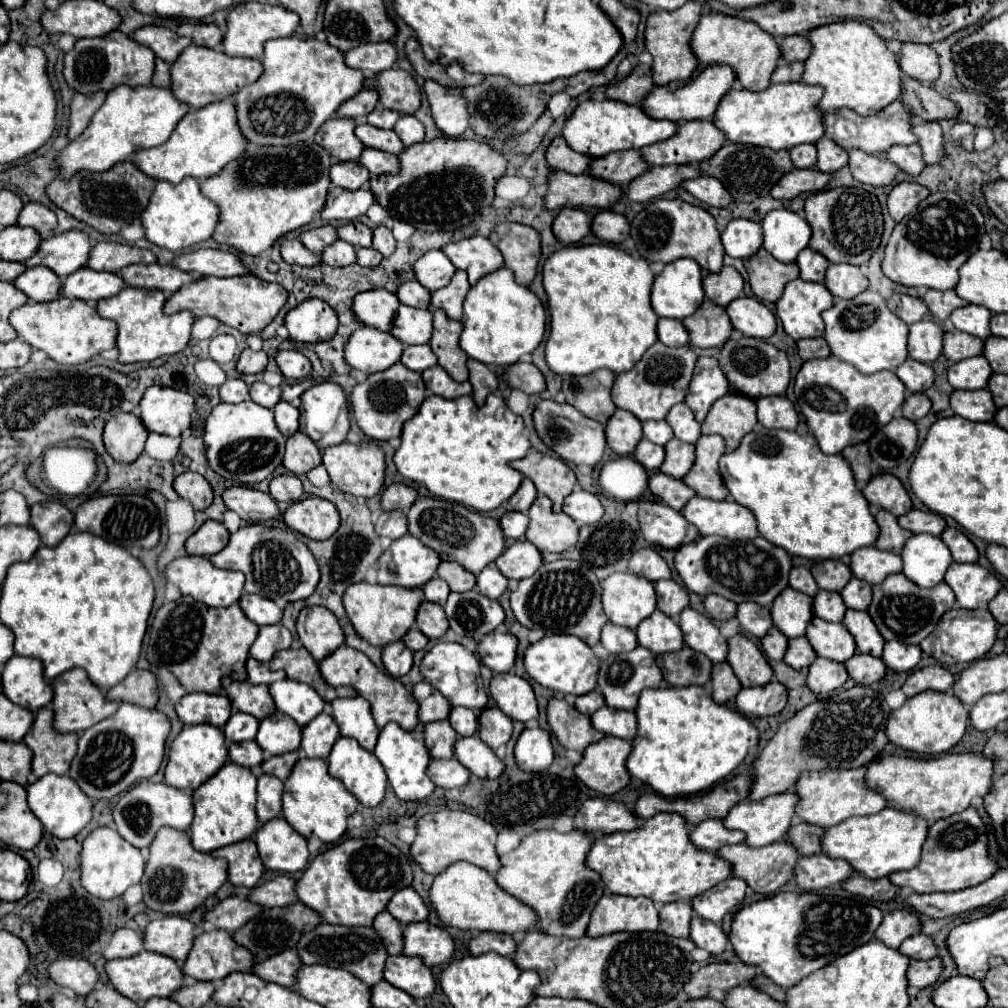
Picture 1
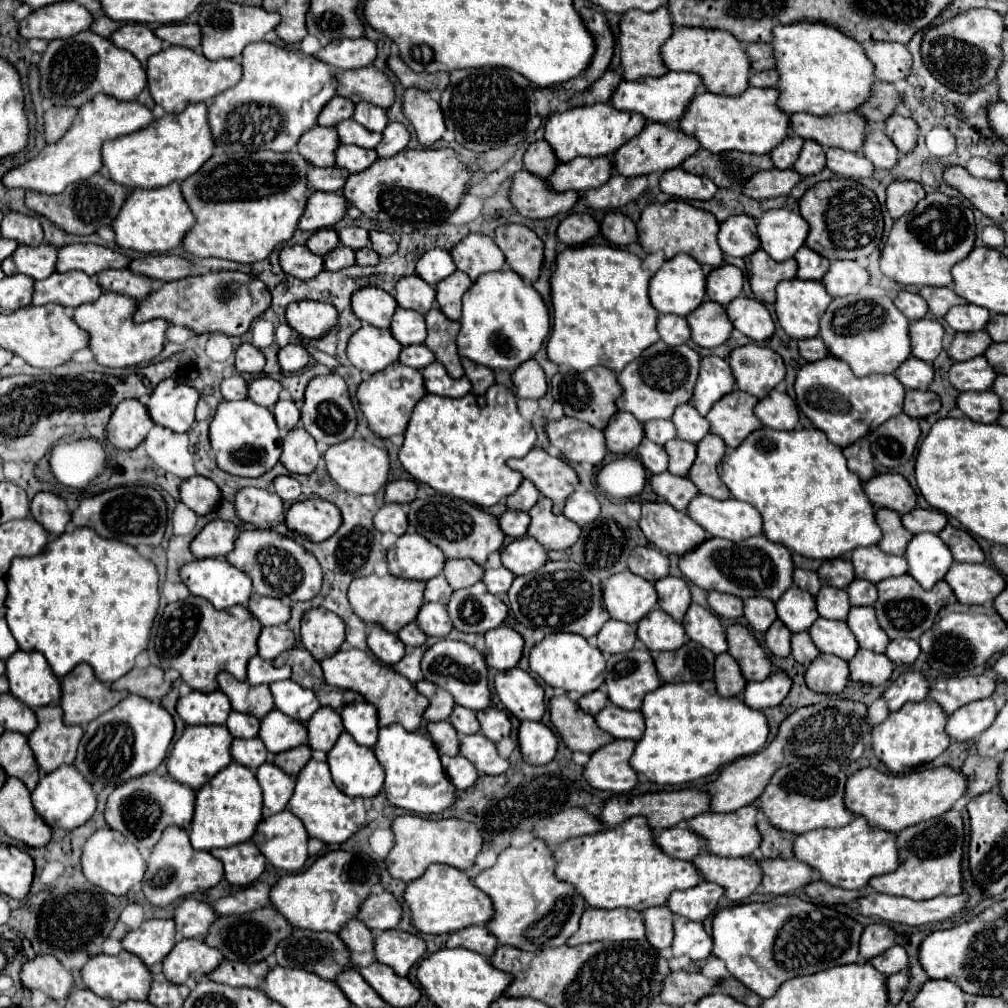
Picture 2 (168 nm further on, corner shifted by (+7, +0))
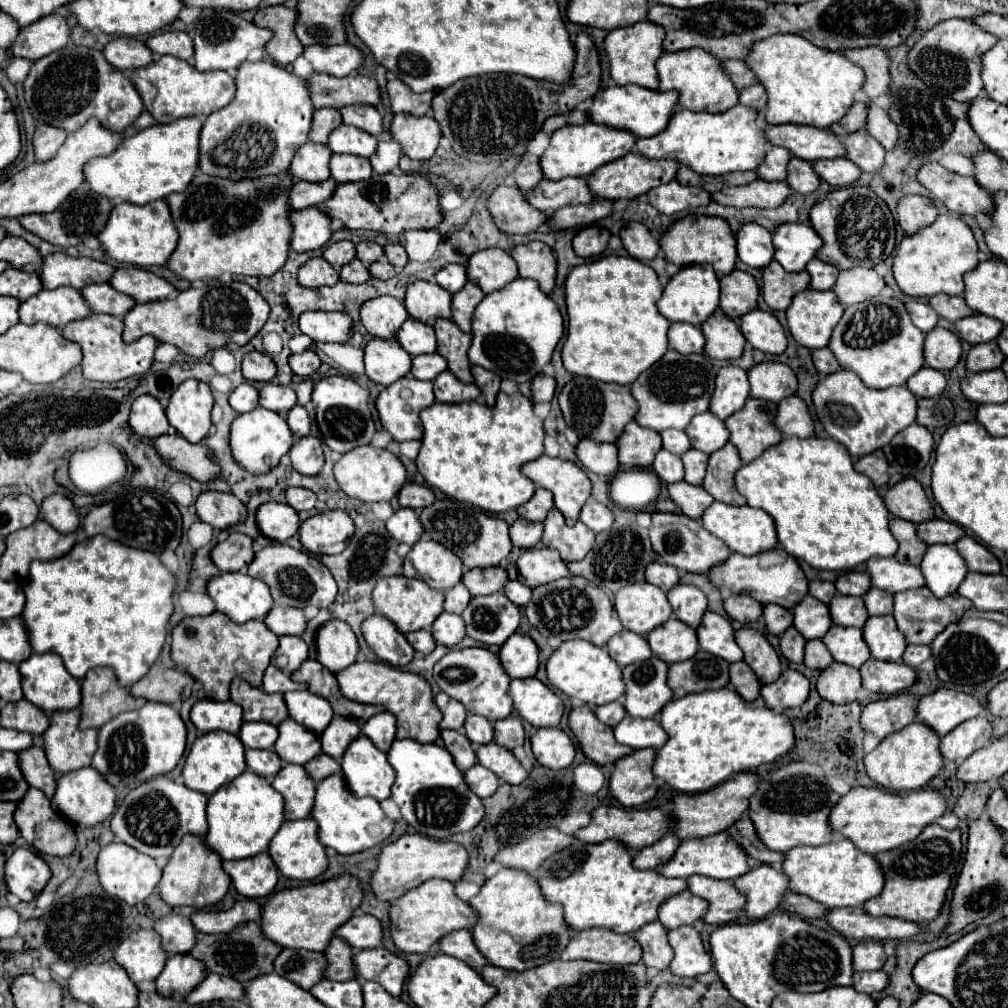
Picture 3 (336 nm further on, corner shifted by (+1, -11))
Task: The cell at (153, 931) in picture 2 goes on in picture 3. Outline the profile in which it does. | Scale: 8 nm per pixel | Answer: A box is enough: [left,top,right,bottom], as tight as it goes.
[114,930,168,982]

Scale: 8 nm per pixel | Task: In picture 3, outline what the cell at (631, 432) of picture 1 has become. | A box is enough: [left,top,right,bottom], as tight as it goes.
[616,420,662,468]

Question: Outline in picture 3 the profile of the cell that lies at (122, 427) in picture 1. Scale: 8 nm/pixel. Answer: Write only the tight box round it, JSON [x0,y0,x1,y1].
[130,396,170,444]

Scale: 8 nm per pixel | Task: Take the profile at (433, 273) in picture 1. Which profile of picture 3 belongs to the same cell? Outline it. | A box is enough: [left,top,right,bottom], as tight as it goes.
[434,264,468,294]

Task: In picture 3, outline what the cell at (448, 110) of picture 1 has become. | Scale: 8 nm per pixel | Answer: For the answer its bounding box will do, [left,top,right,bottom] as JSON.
[390,114,442,160]

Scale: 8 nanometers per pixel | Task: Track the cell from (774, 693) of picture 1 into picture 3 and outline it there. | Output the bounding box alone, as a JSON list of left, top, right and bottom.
[760,670,808,712]

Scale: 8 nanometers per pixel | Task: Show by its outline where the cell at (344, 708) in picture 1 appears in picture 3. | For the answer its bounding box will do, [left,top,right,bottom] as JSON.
[362,712,396,752]

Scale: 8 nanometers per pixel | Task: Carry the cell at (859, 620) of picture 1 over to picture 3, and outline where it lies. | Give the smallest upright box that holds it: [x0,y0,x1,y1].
[862,616,906,662]

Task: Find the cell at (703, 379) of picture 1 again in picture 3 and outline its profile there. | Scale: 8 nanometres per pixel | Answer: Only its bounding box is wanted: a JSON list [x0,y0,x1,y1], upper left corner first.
[710,366,750,420]

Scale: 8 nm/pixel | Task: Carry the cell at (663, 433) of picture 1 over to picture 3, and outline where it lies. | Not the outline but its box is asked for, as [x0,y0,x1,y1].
[662,430,690,456]

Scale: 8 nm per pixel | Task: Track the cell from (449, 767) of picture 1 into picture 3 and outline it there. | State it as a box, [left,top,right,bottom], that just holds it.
[464,764,498,798]

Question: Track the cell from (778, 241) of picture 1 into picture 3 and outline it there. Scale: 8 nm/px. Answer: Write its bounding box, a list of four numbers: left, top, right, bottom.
[772,224,822,272]

